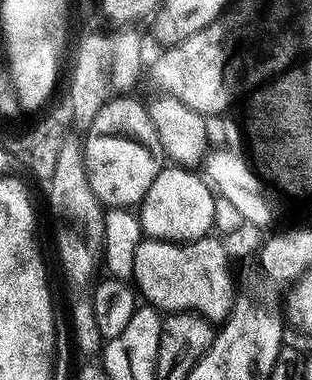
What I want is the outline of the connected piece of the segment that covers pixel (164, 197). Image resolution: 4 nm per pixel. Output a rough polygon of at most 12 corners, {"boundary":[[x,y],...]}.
{"boundary":[[165,167],[139,206],[141,232],[210,236],[215,194],[200,172]]}

